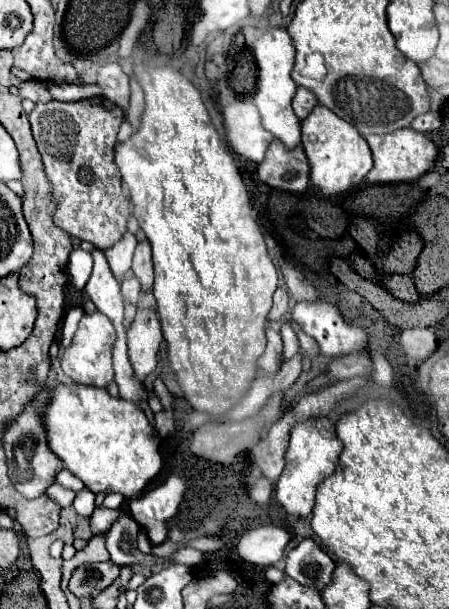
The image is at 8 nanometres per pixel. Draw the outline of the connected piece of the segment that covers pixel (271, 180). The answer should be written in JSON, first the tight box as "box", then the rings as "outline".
{"box":[257,140,309,192],"outline":[[[277,140],[267,148],[265,160],[257,166],[259,180],[285,190],[285,192],[303,192],[309,184],[309,162],[301,148],[289,152]]]}

